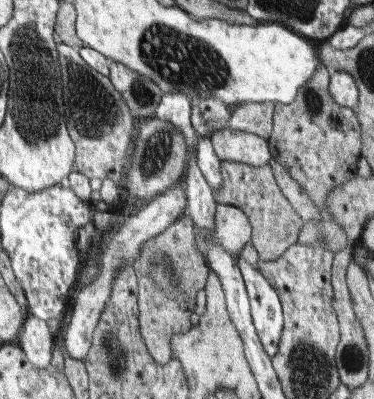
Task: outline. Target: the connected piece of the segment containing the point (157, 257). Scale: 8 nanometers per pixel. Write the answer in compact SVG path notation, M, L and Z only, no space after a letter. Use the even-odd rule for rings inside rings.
M191 216L178 217L164 232L141 246L140 256L133 260L139 279L139 326L156 362L166 365L172 356L172 337L192 327L190 314L196 308L196 293L205 288L211 273L206 260L196 248L195 224Z

